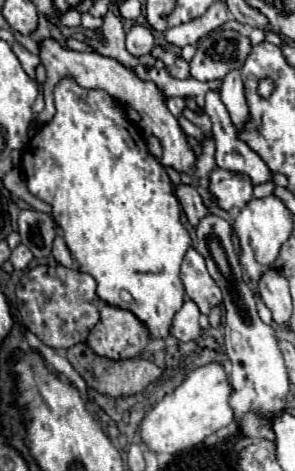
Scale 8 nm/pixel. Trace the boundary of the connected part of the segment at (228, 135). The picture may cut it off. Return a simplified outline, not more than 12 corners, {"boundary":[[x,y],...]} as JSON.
{"boundary":[[218,92],[206,94],[216,166],[272,180],[266,162],[238,138]]}

